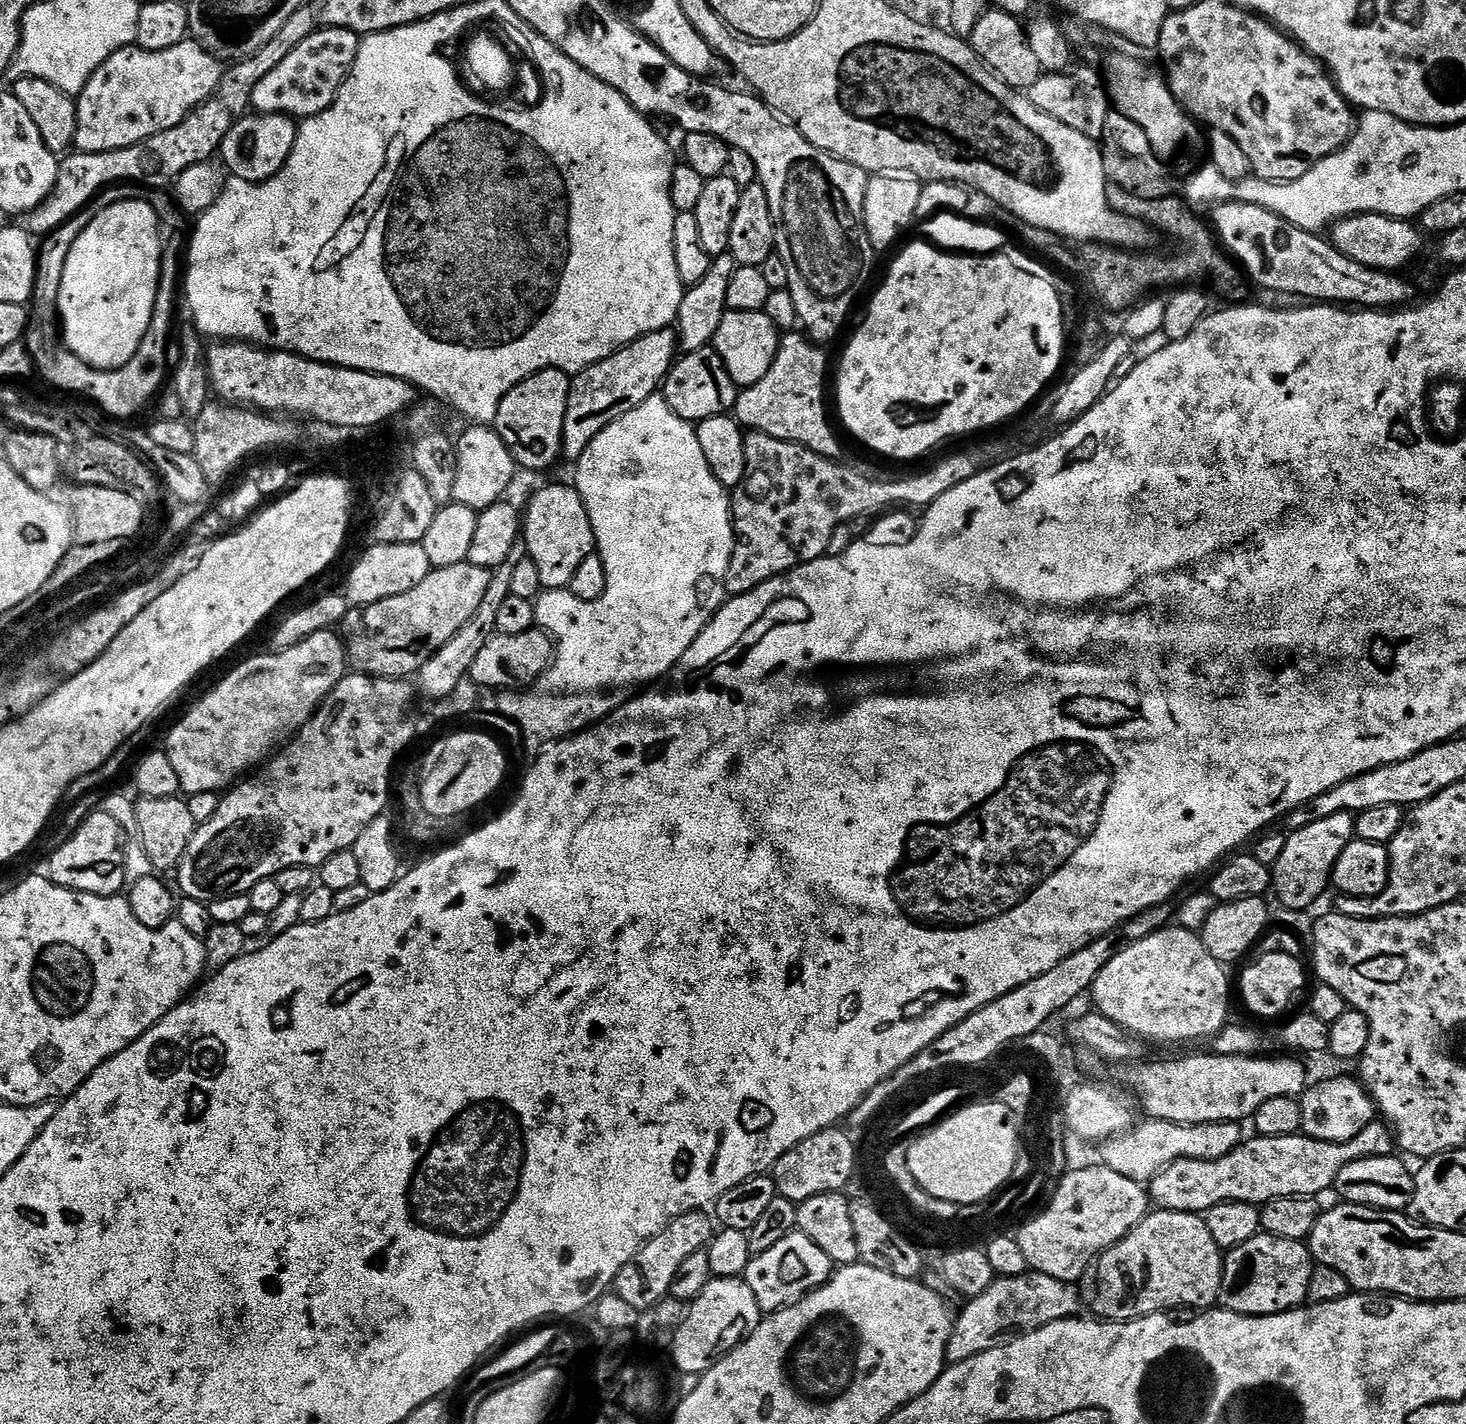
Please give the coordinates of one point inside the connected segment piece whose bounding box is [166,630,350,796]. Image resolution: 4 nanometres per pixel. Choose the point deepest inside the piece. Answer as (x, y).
(263, 703)

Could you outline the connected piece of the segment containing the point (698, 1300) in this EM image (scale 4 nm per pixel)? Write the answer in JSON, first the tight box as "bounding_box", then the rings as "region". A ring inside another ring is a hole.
{"bounding_box":[670,1278,762,1378],"region":[[[713,1278],[687,1305],[684,1321],[674,1338],[670,1357],[680,1372],[691,1378],[711,1370],[722,1357],[731,1354],[760,1324],[762,1313],[754,1290],[742,1278]]]}

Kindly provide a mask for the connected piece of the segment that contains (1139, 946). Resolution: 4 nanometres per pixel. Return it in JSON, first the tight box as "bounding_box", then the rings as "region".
{"bounding_box":[1090,926,1230,1044],"region":[[[1169,926],[1150,934],[1150,938],[1142,938],[1142,942],[1134,942],[1134,946],[1122,950],[1114,958],[1110,958],[1110,962],[1106,962],[1102,974],[1098,974],[1098,978],[1092,983],[1090,999],[1096,1003],[1093,1004],[1095,1011],[1101,1012],[1106,1018],[1110,1018],[1114,1022],[1118,1022],[1118,1026],[1130,1030],[1135,1036],[1143,1036],[1149,1042],[1155,1042],[1155,1040],[1160,1044],[1188,1044],[1191,1040],[1208,1042],[1213,1036],[1217,1036],[1230,1020],[1230,1016],[1228,1016],[1228,976],[1224,972],[1227,972],[1225,965],[1218,963],[1210,954],[1210,950],[1206,950],[1206,946],[1195,931],[1181,926]]]}

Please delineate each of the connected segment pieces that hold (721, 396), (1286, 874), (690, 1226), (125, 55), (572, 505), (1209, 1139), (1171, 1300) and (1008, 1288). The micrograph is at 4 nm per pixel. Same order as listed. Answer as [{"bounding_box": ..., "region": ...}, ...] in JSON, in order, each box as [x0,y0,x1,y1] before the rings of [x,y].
[{"bounding_box":[662,347,738,426],"region":[[[715,347],[683,353],[673,363],[662,385],[662,393],[674,414],[695,426],[706,418],[727,416],[736,407],[738,389]]]},{"bounding_box":[1272,812,1356,912],"region":[[[1339,812],[1331,818],[1310,822],[1302,830],[1292,832],[1286,842],[1282,858],[1272,868],[1272,886],[1277,896],[1292,912],[1308,908],[1324,891],[1329,891],[1332,871],[1342,855],[1342,850],[1356,835],[1356,816],[1351,812]]]},{"bounding_box":[614,1211,714,1313],"region":[[[707,1211],[684,1212],[676,1220],[671,1220],[657,1236],[640,1247],[638,1254],[634,1254],[634,1258],[630,1258],[626,1266],[618,1270],[614,1281],[614,1290],[618,1298],[630,1302],[630,1306],[634,1306],[641,1313],[665,1299],[671,1293],[672,1283],[682,1267],[682,1262],[686,1262],[690,1254],[705,1251],[713,1235],[714,1220]]]},{"bounding_box":[74,38,225,152],"region":[[[189,38],[178,46],[170,46],[170,50],[147,52],[145,48],[123,48],[98,70],[86,82],[86,86],[75,97],[76,101],[76,139],[74,148],[77,152],[109,152],[122,150],[126,146],[134,146],[154,134],[162,134],[162,130],[170,130],[184,120],[187,112],[193,112],[202,102],[206,102],[216,93],[218,82],[224,77],[225,65],[207,48]]]},{"bounding_box":[522,484,596,589],"region":[[[548,484],[540,488],[528,500],[528,509],[522,512],[522,538],[526,542],[528,559],[538,566],[542,577],[542,589],[567,589],[578,565],[596,552],[594,526],[590,526],[590,514],[576,493],[575,487],[564,484]]]},{"bounding_box":[1099,1118,1242,1186],"region":[[[1151,1118],[1143,1122],[1120,1136],[1103,1141],[1099,1145],[1099,1159],[1110,1170],[1145,1186],[1151,1185],[1158,1173],[1175,1160],[1217,1160],[1233,1152],[1242,1143],[1239,1123],[1175,1124]]]},{"bounding_box":[1091,1211,1225,1322],"region":[[[1149,1211],[1148,1217],[1130,1230],[1122,1242],[1110,1246],[1096,1259],[1096,1293],[1092,1296],[1091,1315],[1104,1322],[1123,1322],[1164,1314],[1172,1310],[1168,1308],[1211,1309],[1220,1298],[1224,1258],[1225,1253],[1218,1242],[1214,1242],[1203,1215],[1195,1212]]]},{"bounding_box":[948,1271,1081,1365],"region":[[[1027,1271],[1021,1276],[1005,1276],[992,1281],[992,1285],[977,1296],[971,1297],[961,1316],[955,1317],[952,1337],[948,1343],[949,1365],[960,1364],[986,1350],[1007,1344],[1018,1336],[1050,1326],[1059,1320],[1070,1320],[1081,1315],[1080,1292],[1076,1284],[1063,1284],[1050,1274]]]}]

